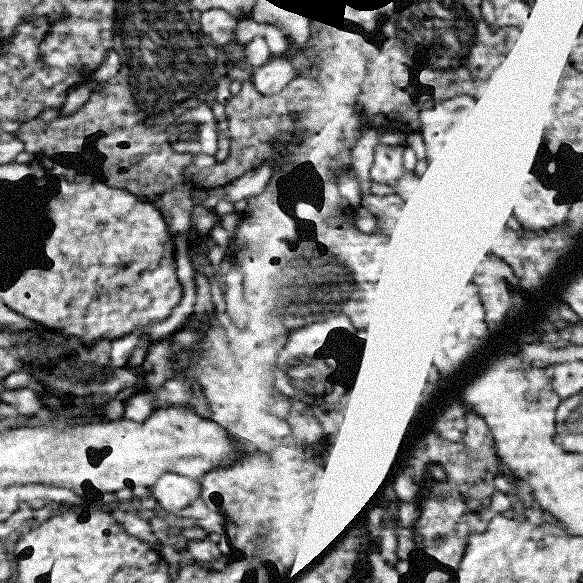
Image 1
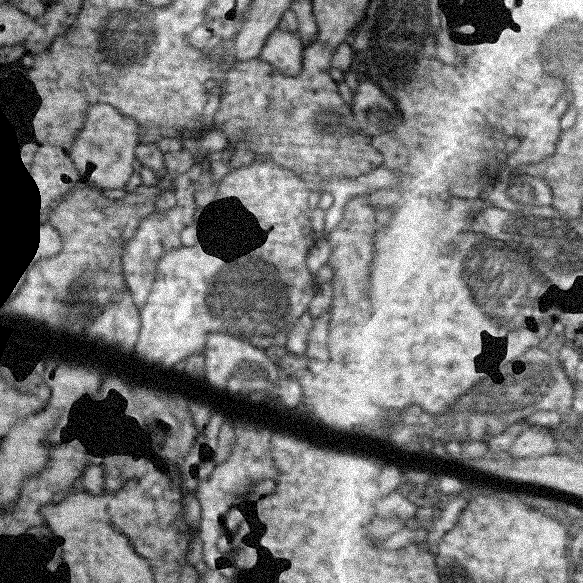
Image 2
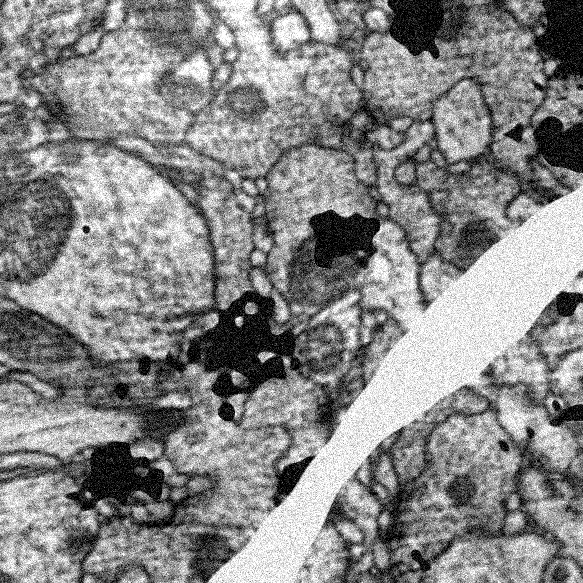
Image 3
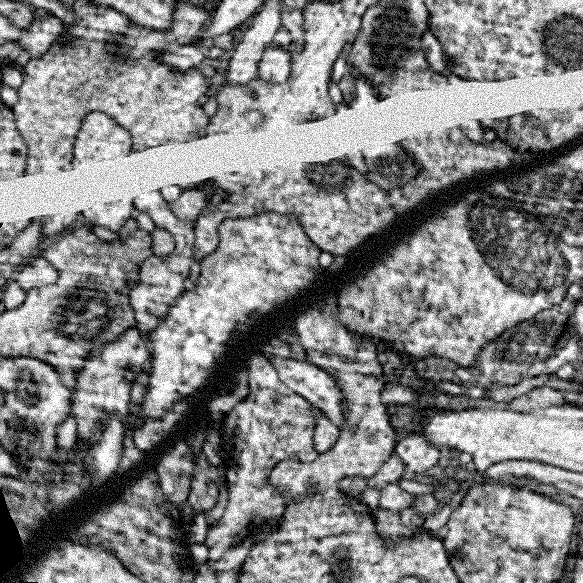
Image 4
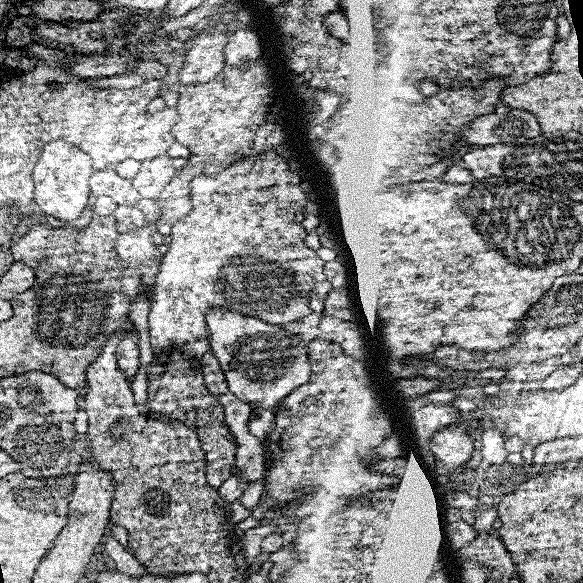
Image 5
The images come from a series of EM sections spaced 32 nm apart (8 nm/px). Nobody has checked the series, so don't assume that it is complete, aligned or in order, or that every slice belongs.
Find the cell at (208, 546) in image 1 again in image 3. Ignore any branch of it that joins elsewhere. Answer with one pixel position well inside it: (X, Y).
(162, 511)

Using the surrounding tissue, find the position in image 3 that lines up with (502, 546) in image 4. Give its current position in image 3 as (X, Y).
(36, 528)

